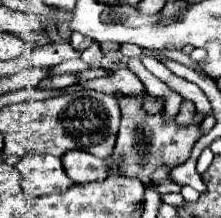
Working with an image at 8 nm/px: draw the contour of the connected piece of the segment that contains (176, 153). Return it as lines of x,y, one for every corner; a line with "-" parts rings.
146,90
140,94
118,98
118,104
122,110
122,122
120,122
120,132
118,132
118,140
116,140
112,158
116,158
116,162
120,162
120,170
124,170
124,176
128,176
128,178
138,176
146,186
154,186
154,190
160,196
170,194
170,192
178,194
182,186
178,186
170,178
170,172
172,172
172,168
184,164
190,158
194,144
202,136
200,122
204,120
204,116
196,112
196,118
188,126
180,126
176,120
164,120
164,108
158,114
150,116
144,110
144,102
148,98
150,96

